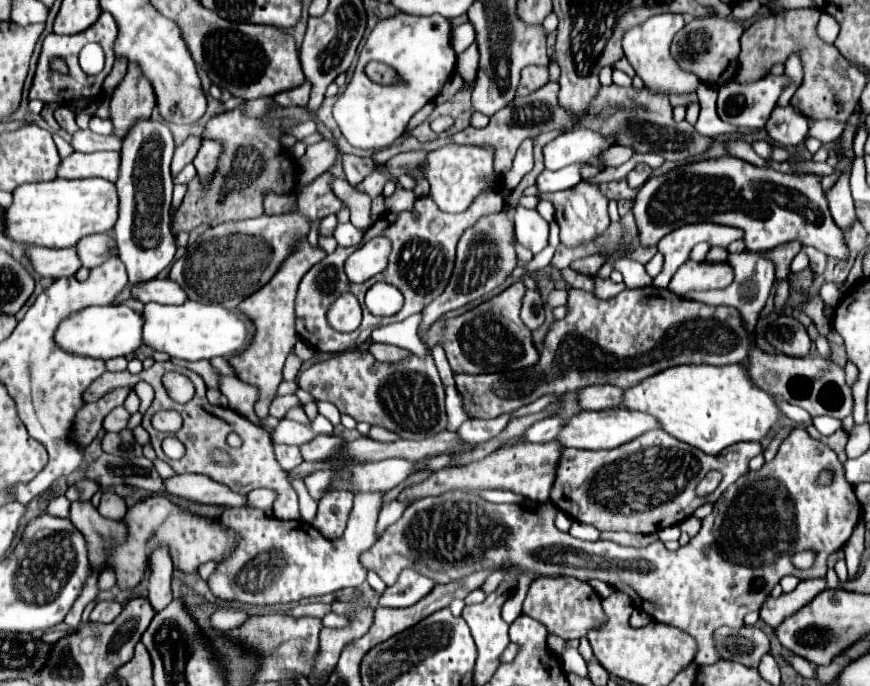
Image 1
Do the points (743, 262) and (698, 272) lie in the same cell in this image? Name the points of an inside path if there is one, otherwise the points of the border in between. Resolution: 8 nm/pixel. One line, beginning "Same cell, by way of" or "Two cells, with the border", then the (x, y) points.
Two cells, with the border (683, 297), (688, 291), (722, 290), (726, 287), (729, 287), (732, 284), (732, 281), (734, 280), (734, 272), (732, 266), (727, 262)

